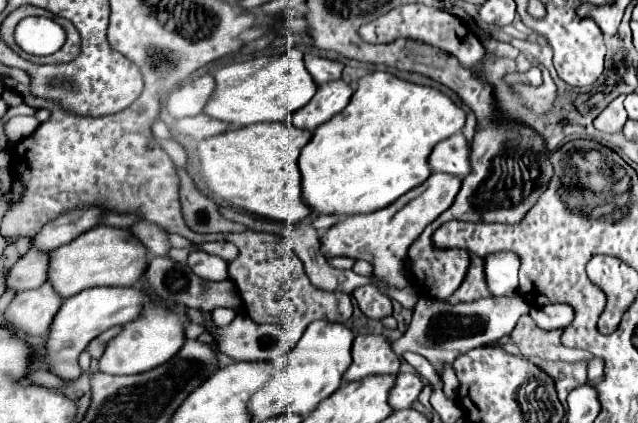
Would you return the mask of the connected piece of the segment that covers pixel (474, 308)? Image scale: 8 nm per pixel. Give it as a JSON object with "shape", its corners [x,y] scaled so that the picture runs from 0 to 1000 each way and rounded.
{"shape":[[[812,697],[762,702],[762,707],[749,707],[740,716],[718,716],[718,721],[705,721],[690,707],[661,702],[652,716],[643,773],[627,801],[614,806],[611,816],[621,839],[630,839],[633,830],[649,830],[665,839],[680,863],[683,882],[693,887],[696,868],[712,858],[718,839],[752,816],[771,816],[784,797],[793,797],[812,764],[812,754],[818,745],[828,745],[828,735],[831,721],[824,716],[824,707]]]}

